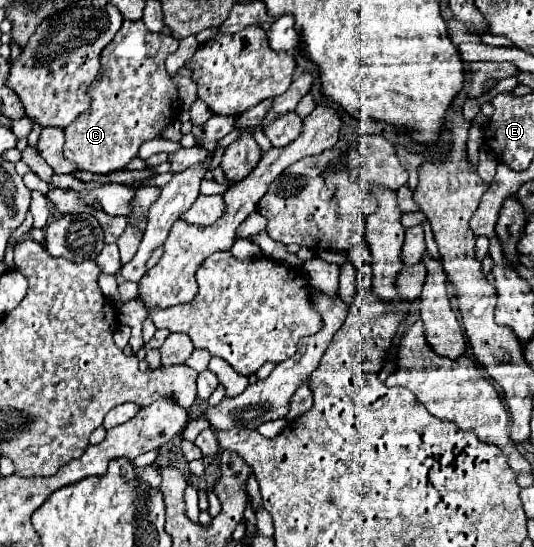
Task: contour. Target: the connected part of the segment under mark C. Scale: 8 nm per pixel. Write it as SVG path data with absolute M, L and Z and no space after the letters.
M124 20L122 28L118 30L118 36L106 46L106 52L102 52L102 72L98 80L94 80L94 88L90 88L92 106L90 112L84 112L78 116L70 128L66 128L66 144L64 152L68 160L74 160L80 170L108 174L114 170L122 170L138 152L138 148L146 140L154 140L172 120L180 116L180 100L178 100L178 88L170 80L164 60L168 54L176 52L178 40L172 36L166 36L162 32L150 32L142 20Z

